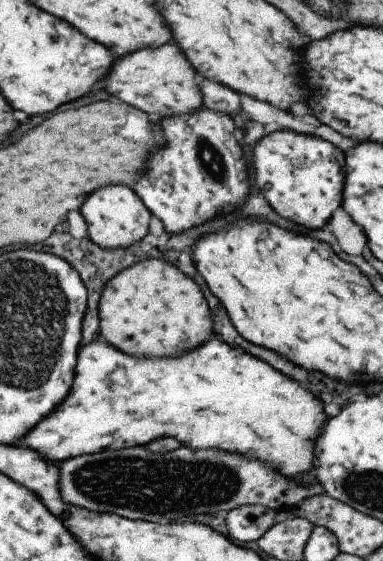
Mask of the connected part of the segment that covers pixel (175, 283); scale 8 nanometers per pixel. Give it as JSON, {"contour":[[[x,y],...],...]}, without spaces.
{"contour":[[[162,259],[139,260],[117,273],[103,287],[97,309],[100,338],[129,355],[177,355],[195,349],[211,331],[201,289]]]}

